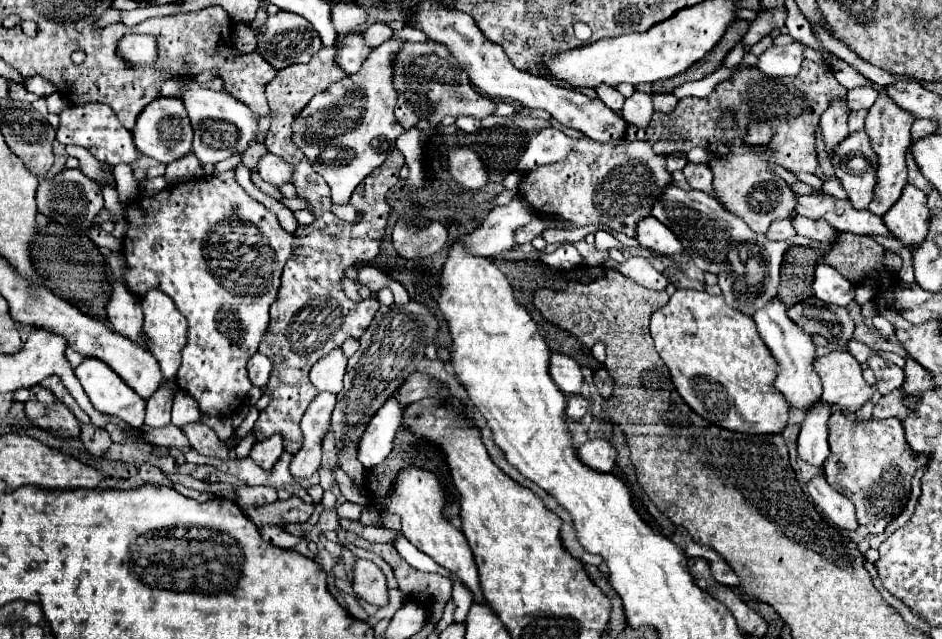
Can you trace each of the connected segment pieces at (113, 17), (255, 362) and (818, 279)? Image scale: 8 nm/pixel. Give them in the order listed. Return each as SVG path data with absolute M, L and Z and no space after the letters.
M110 8L97 20L97 27L105 27L108 24L116 23L121 21L122 11Z
M255 353L249 359L249 379L251 379L251 383L255 387L265 387L267 381L269 381L271 369L273 369L273 361L263 353Z
M819 261L815 267L815 283L813 283L815 297L825 299L825 303L835 305L849 305L855 297L855 285L849 283L837 269Z

